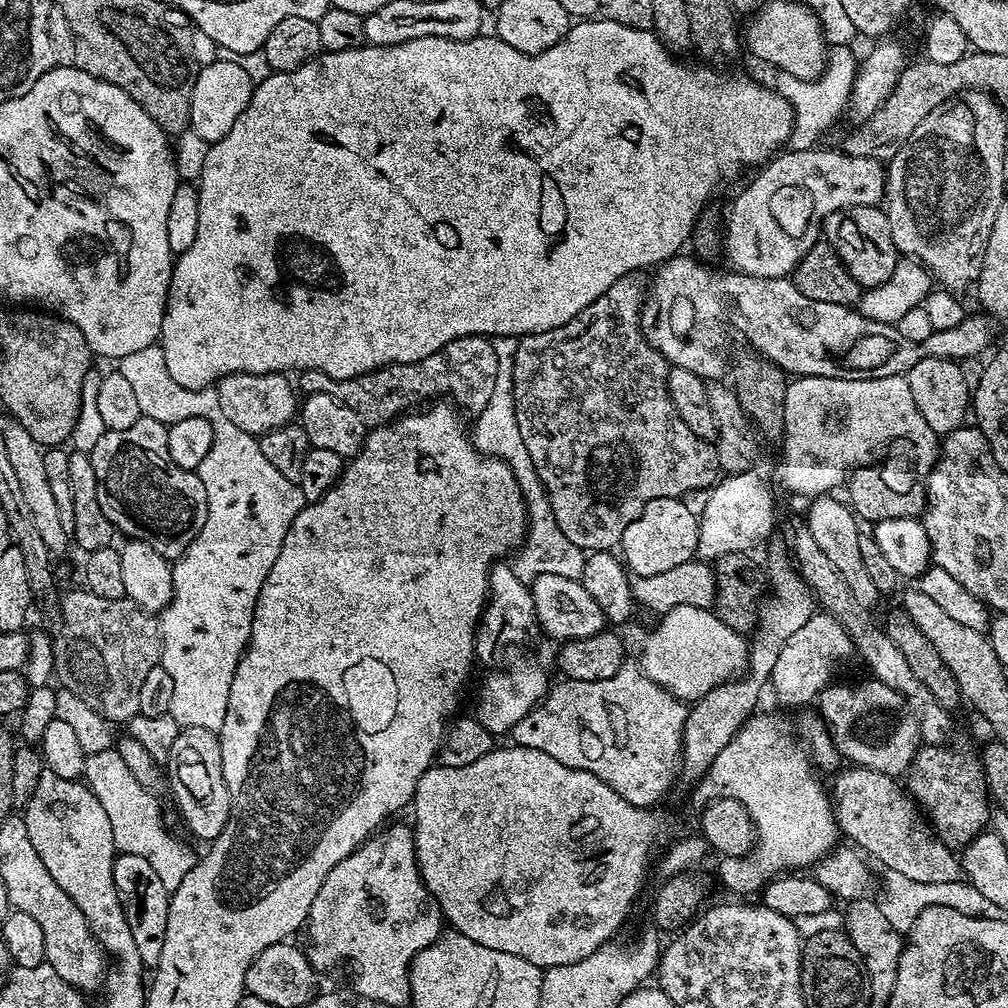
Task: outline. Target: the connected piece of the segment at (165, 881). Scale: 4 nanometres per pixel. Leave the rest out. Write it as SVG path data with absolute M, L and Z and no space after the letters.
M109 746L101 752L91 753L86 760L83 779L94 798L98 798L102 804L102 810L106 810L106 818L110 818L117 853L146 858L146 862L150 862L150 867L154 869L154 874L162 878L162 886L169 890L177 888L192 867L194 856L188 853L186 845L179 844L164 829L164 820L160 817L155 802L148 797L151 795L132 777L132 772L119 751Z

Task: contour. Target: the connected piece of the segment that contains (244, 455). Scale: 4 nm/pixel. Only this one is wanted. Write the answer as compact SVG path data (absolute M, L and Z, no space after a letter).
M217 420L212 430L210 452L202 458L198 469L206 490L208 517L198 538L194 538L184 555L172 564L172 602L161 613L159 632L162 644L168 647L166 674L174 678L172 719L181 729L201 728L214 733L219 733L226 722L230 686L240 658L252 638L252 619L258 594L284 546L292 523L306 504L299 487L267 461L257 437L238 430L238 426L228 420Z

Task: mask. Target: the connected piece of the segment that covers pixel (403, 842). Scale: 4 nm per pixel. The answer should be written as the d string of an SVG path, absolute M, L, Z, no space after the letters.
M391 824L365 840L326 874L326 882L322 882L322 890L318 890L306 921L309 940L306 951L308 961L320 974L338 967L343 956L353 956L360 963L360 992L366 999L403 1005L410 996L408 969L413 958L442 935L442 913L436 899L428 893L416 865L413 829L409 825L407 828L404 824Z

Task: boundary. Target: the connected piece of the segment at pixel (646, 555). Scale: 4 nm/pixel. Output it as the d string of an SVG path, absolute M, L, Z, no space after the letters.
M658 498L642 510L637 520L630 522L618 548L633 577L666 574L666 570L685 567L697 555L700 522L697 513L692 513L684 503L680 498Z

